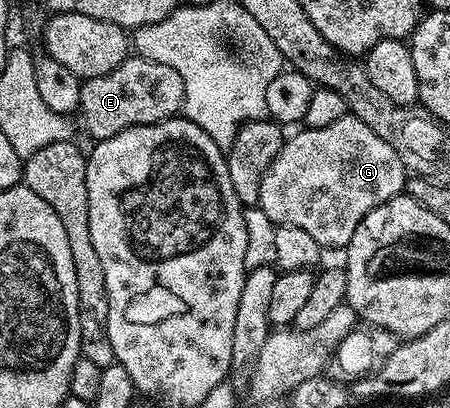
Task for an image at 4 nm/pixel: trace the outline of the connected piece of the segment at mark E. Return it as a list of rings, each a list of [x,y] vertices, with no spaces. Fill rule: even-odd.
[[[133,54],[115,70],[82,83],[79,117],[94,141],[106,140],[131,126],[174,119],[183,108],[180,92],[181,79],[174,68]]]

